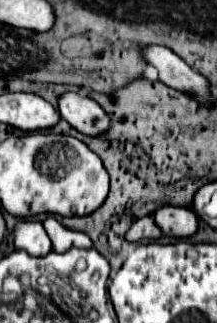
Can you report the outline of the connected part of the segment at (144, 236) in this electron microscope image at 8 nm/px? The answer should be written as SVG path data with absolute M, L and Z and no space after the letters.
M144 216L144 218L136 220L136 222L130 226L130 230L128 230L128 234L126 234L126 240L130 240L130 242L156 240L156 238L160 238L160 234L162 234L162 230L156 226L154 218L152 218L152 216Z

